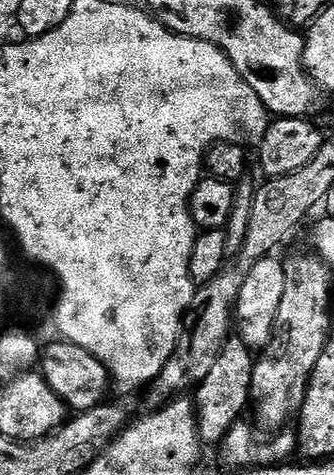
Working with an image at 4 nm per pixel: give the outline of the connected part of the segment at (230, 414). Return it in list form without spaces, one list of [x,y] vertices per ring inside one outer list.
[[[229,338],[224,342],[217,362],[213,362],[213,370],[209,370],[198,388],[194,389],[195,421],[199,423],[199,439],[204,445],[219,446],[230,428],[241,420],[242,412],[246,408],[248,411],[255,362],[256,357],[245,341]]]

